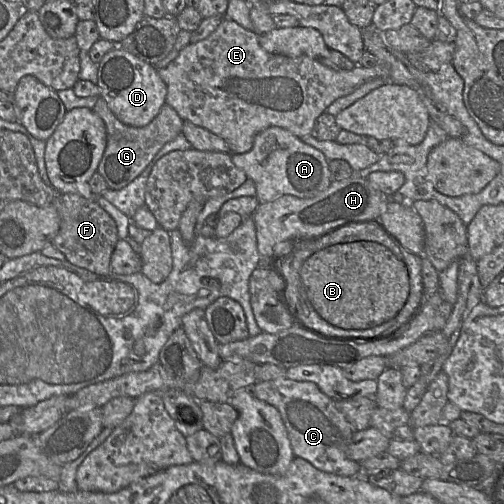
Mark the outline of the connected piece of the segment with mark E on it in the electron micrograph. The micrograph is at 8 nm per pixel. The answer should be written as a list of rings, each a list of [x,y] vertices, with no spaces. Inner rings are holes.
[[[223,18],[216,30],[207,38],[196,43],[189,43],[180,51],[174,61],[172,61],[167,67],[158,69],[157,72],[167,87],[166,104],[171,106],[183,121],[188,120],[223,138],[229,145],[231,154],[242,154],[250,151],[253,147],[255,136],[269,127],[284,128],[298,138],[310,135],[317,117],[325,112],[327,107],[335,100],[352,93],[356,88],[370,80],[377,78],[388,80],[389,76],[389,69],[381,63],[369,68],[357,65],[351,71],[337,71],[324,66],[319,60],[308,56],[289,58],[283,55],[268,53],[260,46],[259,36],[256,33],[248,31],[236,22],[225,18]]]

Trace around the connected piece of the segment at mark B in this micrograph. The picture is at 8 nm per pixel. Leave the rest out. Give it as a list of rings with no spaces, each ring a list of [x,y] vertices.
[[[373,241],[335,244],[315,252],[302,264],[300,278],[316,312],[346,330],[369,329],[390,321],[403,308],[410,291],[405,263]]]

